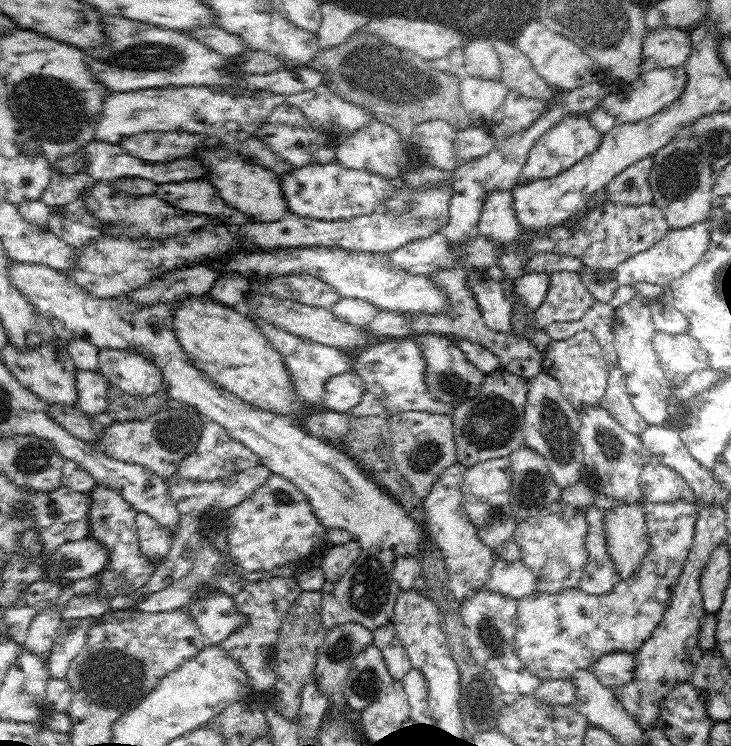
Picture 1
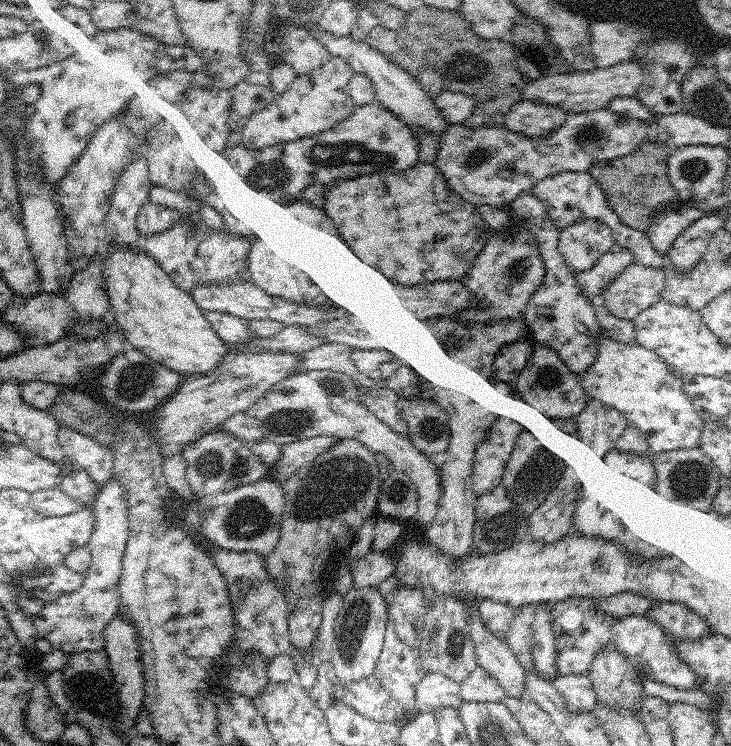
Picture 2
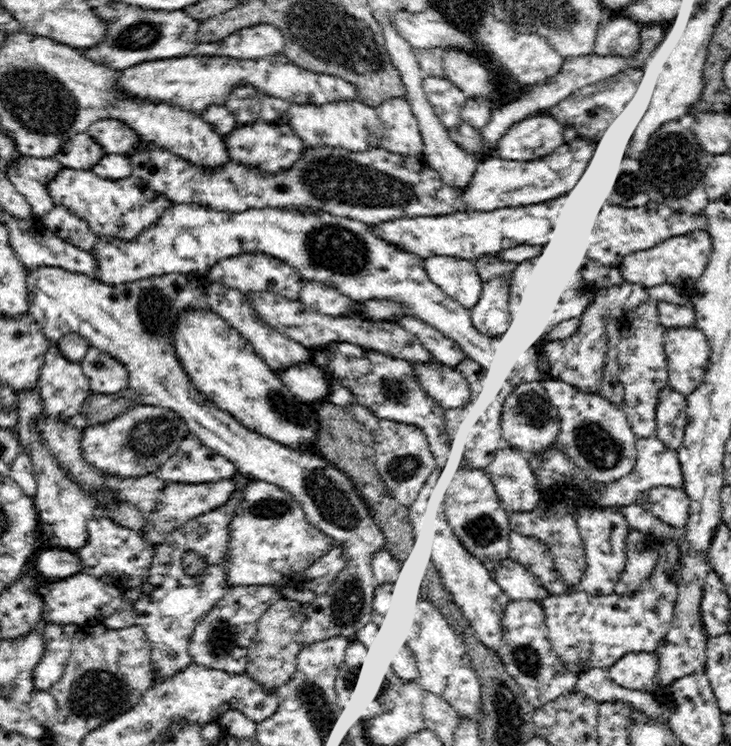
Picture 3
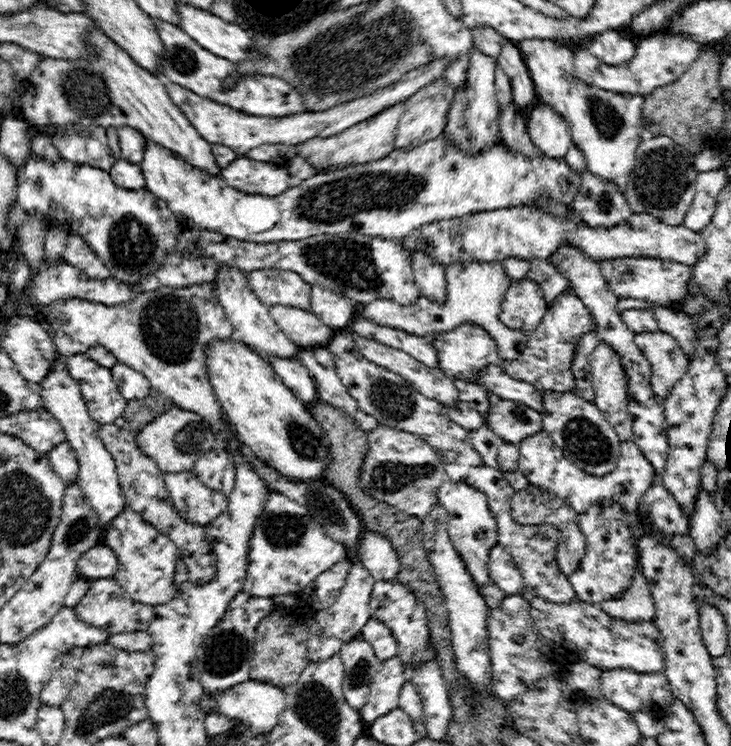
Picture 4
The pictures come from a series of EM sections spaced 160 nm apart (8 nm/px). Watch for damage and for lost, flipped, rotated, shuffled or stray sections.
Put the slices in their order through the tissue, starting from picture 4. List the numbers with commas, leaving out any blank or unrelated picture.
4, 3, 1, 2

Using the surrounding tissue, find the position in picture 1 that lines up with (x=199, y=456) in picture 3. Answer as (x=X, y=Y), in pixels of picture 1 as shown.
(x=220, y=451)

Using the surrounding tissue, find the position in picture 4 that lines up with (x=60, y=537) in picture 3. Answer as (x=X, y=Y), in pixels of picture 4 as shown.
(x=100, y=534)

